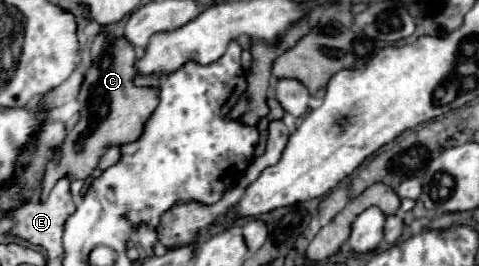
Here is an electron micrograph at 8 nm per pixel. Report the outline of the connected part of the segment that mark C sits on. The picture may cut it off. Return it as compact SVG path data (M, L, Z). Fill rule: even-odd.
M111 36L97 60L93 60L85 80L81 84L81 92L77 96L81 104L81 120L77 126L65 136L65 142L55 150L53 160L47 164L47 174L43 182L41 200L49 194L53 184L69 176L71 180L85 180L93 174L99 164L99 158L107 152L109 146L129 144L137 140L159 104L159 96L155 88L137 88L133 84L133 58L135 50L123 36Z

